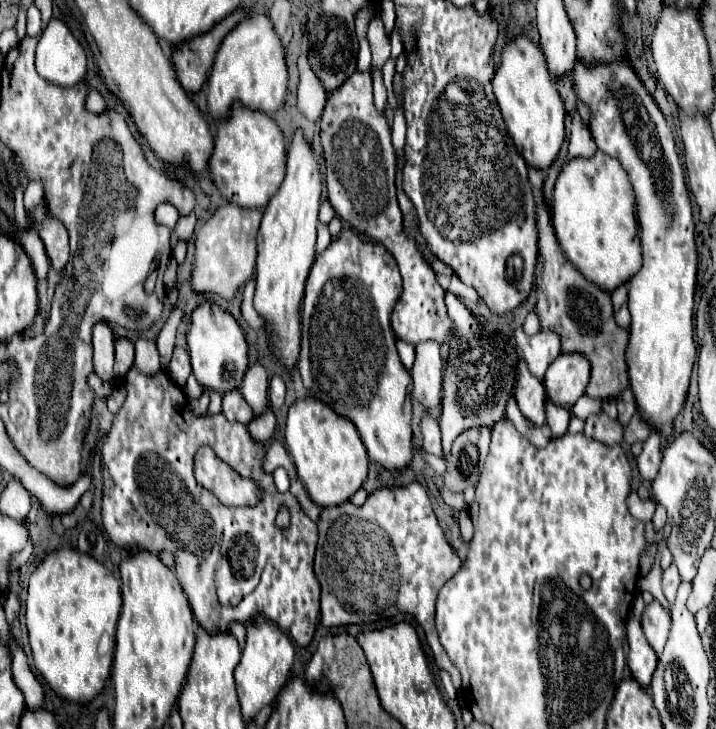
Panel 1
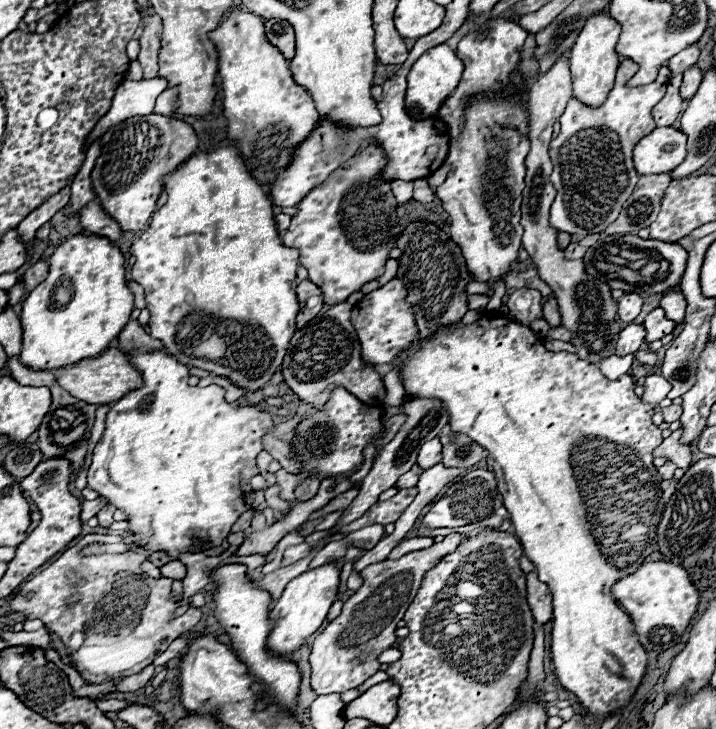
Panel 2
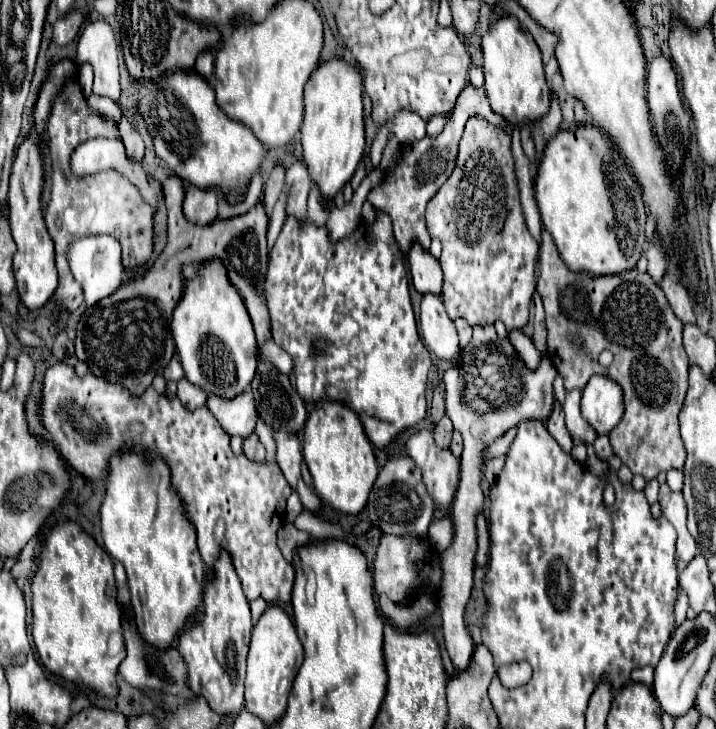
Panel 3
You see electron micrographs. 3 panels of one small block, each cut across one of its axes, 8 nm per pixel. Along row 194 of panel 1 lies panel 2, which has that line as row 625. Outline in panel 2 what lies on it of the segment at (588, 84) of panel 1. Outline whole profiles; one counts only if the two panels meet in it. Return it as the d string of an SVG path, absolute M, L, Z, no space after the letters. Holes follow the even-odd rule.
M664 560L642 564L634 574L618 580L612 586L612 594L632 618L638 640L648 652L662 652L676 644L690 626L698 606L698 590L690 582L688 572L682 566Z

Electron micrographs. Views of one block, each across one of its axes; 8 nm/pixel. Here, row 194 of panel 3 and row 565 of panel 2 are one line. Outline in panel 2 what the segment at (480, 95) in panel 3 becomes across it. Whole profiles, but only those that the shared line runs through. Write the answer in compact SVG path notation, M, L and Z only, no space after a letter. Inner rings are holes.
M448 534L442 542L432 544L430 548L410 552L400 560L382 560L370 564L360 572L364 584L354 596L350 596L344 602L342 614L336 620L332 620L312 644L310 664L312 664L312 688L316 694L332 694L332 692L342 694L346 690L360 686L366 678L370 678L380 670L378 656L384 650L392 648L392 644L396 642L396 628L398 628L396 624L404 618L404 612L414 600L420 588L420 580L446 554L454 552L464 538L466 536L462 534ZM362 652L366 652L366 660L358 664L356 658Z

